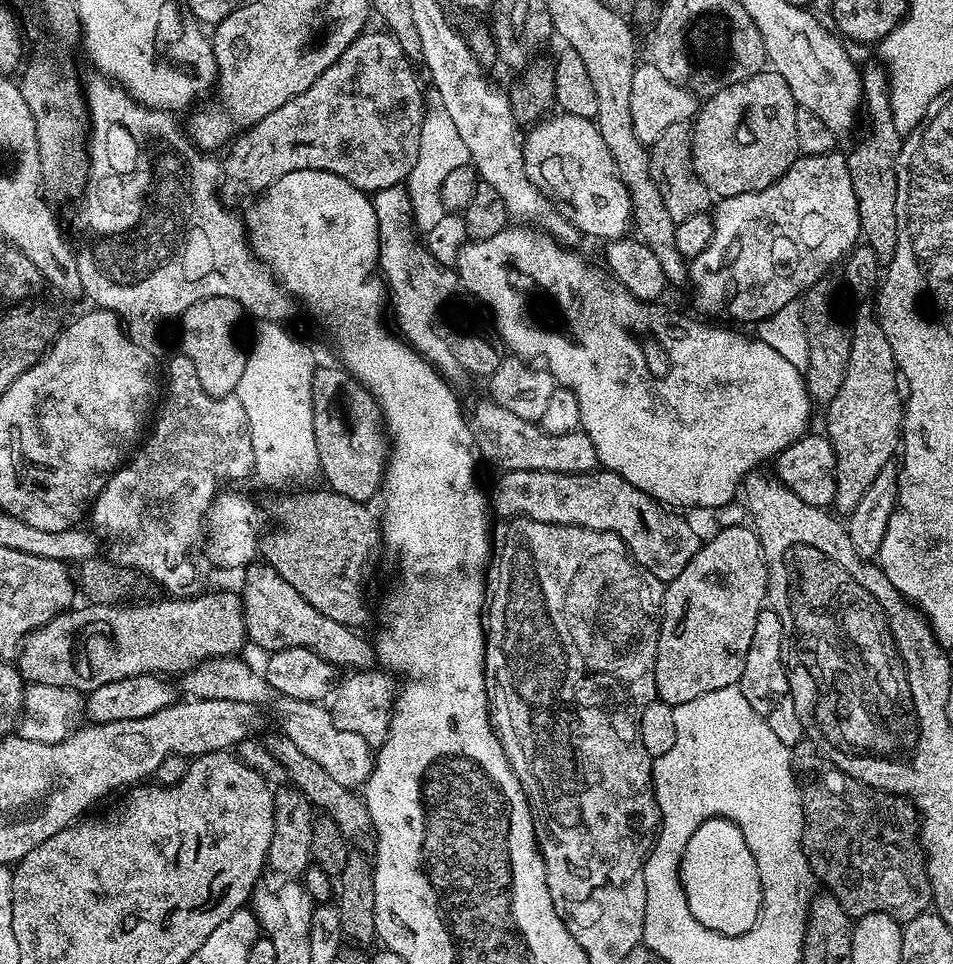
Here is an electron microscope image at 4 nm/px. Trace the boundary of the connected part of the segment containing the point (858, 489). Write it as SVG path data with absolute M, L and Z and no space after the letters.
M858 318L850 328L851 350L850 362L847 363L846 374L843 376L842 386L839 387L831 402L826 406L826 429L824 434L831 442L835 452L835 498L833 505L841 511L841 515L851 513L858 501L866 494L870 484L878 476L883 466L891 463L895 450L900 446L903 423L903 401L898 394L900 375L896 367L896 359L890 344L886 341L885 332L879 321L870 318Z

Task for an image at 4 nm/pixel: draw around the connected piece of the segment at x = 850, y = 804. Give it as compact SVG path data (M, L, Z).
M807 738L801 740L798 744L791 745L791 750L792 772L796 775L796 785L800 787L800 801L804 811L804 843L802 847L813 877L817 881L821 880L828 887L825 889L840 903L842 910L846 910L846 914L853 918L881 912L882 914L890 914L895 920L907 922L913 920L918 914L929 911L932 904L932 887L930 886L930 878L927 871L922 870L924 854L918 839L918 813L916 807L910 801L904 799L903 796L891 796L888 792L873 791L867 784L862 783L860 780L855 780L850 774L846 774L841 768L834 766L834 762L826 759L819 748Z

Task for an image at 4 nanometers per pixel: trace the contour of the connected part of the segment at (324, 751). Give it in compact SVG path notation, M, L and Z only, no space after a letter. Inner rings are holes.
M285 697L280 703L281 733L288 736L298 750L322 766L332 779L344 786L358 788L367 783L375 764L375 755L373 747L364 738L336 728L329 709L317 701Z

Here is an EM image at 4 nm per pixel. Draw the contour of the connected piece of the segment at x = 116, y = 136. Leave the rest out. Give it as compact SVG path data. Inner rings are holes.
M92 88L92 96L96 96L96 92L108 92L108 100L112 100L112 104L108 104L108 108L104 108L104 104L96 104L96 114L90 118L90 140L92 136L92 145L90 143L86 148L87 164L86 164L86 183L84 188L84 201L80 204L80 213L77 214L76 220L80 223L79 235L86 240L89 236L92 238L92 252L87 248L79 249L76 259L76 273L81 279L84 287L84 296L92 299L91 302L95 307L105 308L106 311L114 313L120 317L128 336L138 346L146 349L153 347L152 343L156 340L156 335L160 332L160 327L167 320L175 321L183 316L190 306L194 306L194 302L198 302L202 298L210 298L211 296L230 296L235 295L237 302L240 303L241 309L245 313L253 312L258 319L264 320L260 322L284 322L280 320L288 320L292 316L293 297L289 296L280 283L276 281L271 272L256 259L256 253L250 247L250 241L246 235L246 224L243 219L240 220L231 212L230 209L224 208L225 201L218 195L218 189L222 184L222 164L219 159L216 160L215 155L209 154L207 151L201 150L192 143L191 139L182 131L180 124L175 115L171 112L164 112L160 108L148 108L144 104L139 104L133 100L127 92L112 92L111 88Z

